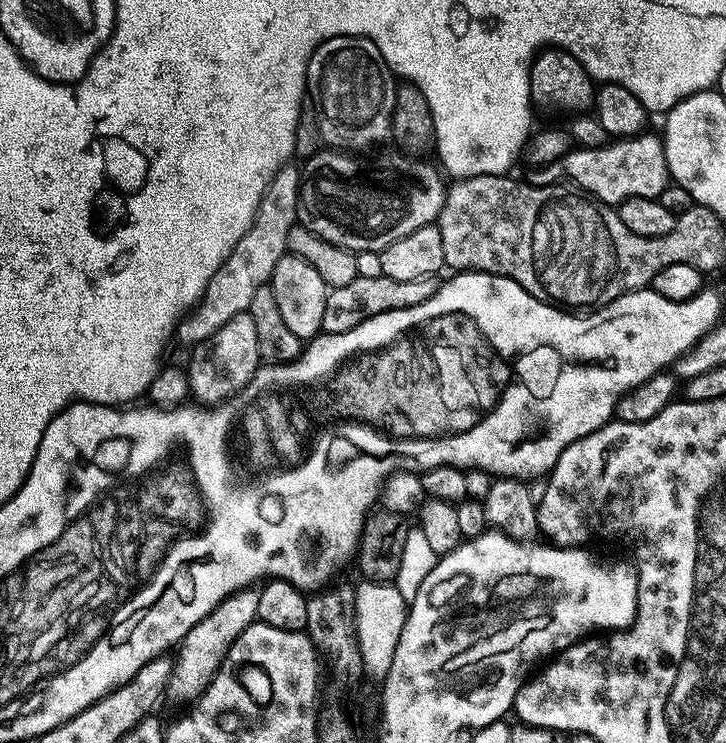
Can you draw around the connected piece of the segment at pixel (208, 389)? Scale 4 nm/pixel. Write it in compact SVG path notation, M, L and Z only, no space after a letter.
M247 311L230 318L226 326L215 332L210 341L212 356L196 356L186 364L188 374L188 391L197 396L204 406L219 406L231 401L235 394L243 393L244 387L250 383L261 367L258 354L258 333L254 330L254 318Z

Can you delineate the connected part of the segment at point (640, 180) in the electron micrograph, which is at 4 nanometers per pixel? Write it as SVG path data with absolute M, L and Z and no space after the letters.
M648 135L616 138L595 146L573 147L563 156L564 172L577 184L573 185L581 193L595 198L604 206L618 206L630 198L658 198L670 183L666 150L659 135Z

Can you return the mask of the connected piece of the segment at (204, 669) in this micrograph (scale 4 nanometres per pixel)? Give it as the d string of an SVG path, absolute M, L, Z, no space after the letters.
M247 586L230 594L225 600L218 602L218 606L214 606L214 610L210 610L210 614L206 614L206 618L198 622L198 626L185 634L178 645L180 657L177 655L172 665L172 677L167 691L169 697L190 702L208 688L209 682L227 661L230 646L238 638L238 634L242 634L246 626L257 623L259 593L259 587Z

